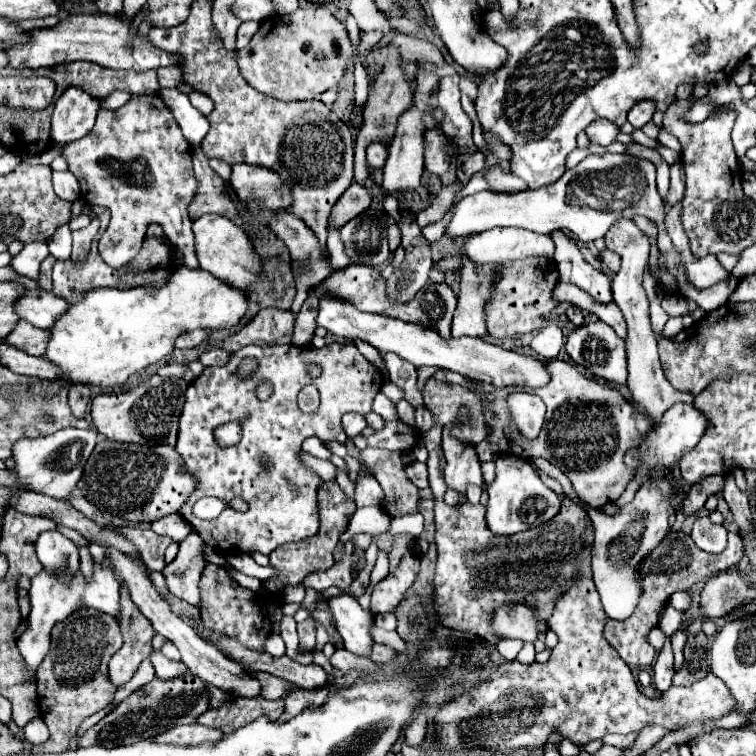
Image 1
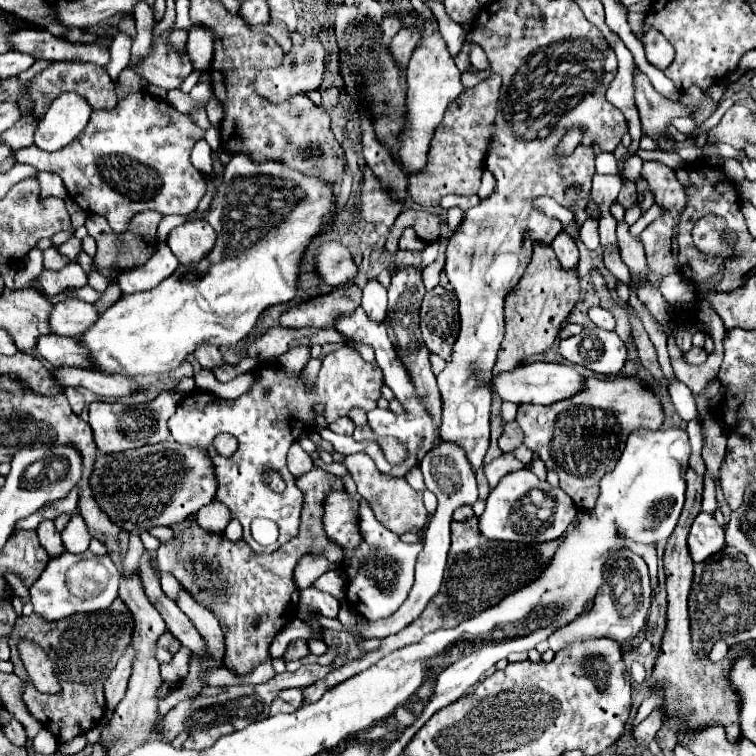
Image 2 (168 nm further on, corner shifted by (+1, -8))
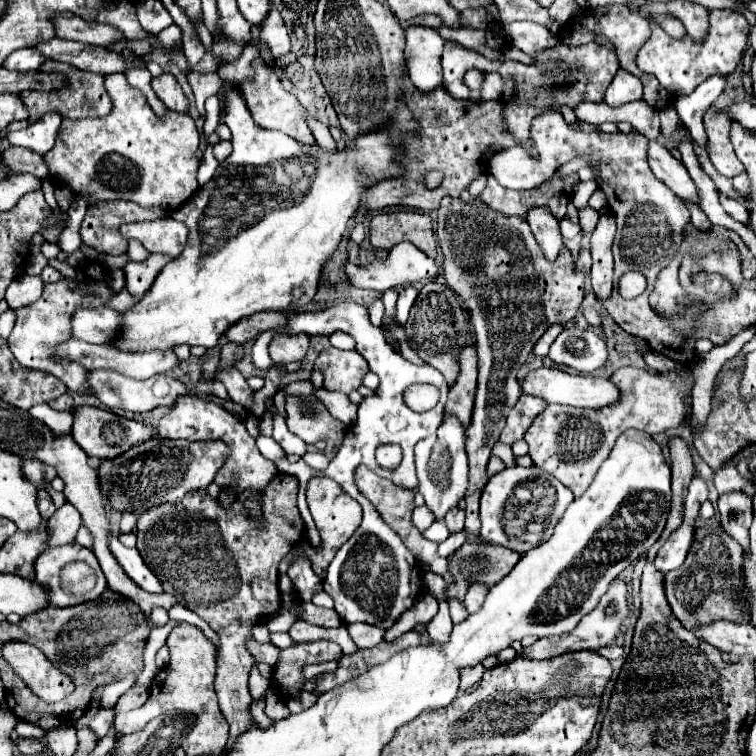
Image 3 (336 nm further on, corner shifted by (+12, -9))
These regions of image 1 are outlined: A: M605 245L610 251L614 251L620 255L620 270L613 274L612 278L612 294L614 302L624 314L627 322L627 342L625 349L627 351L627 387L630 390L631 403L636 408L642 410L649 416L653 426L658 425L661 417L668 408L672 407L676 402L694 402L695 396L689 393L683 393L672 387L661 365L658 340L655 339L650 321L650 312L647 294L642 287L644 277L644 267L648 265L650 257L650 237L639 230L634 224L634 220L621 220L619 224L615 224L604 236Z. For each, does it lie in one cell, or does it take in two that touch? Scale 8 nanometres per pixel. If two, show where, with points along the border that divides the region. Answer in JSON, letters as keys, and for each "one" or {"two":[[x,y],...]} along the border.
{"A":"one"}

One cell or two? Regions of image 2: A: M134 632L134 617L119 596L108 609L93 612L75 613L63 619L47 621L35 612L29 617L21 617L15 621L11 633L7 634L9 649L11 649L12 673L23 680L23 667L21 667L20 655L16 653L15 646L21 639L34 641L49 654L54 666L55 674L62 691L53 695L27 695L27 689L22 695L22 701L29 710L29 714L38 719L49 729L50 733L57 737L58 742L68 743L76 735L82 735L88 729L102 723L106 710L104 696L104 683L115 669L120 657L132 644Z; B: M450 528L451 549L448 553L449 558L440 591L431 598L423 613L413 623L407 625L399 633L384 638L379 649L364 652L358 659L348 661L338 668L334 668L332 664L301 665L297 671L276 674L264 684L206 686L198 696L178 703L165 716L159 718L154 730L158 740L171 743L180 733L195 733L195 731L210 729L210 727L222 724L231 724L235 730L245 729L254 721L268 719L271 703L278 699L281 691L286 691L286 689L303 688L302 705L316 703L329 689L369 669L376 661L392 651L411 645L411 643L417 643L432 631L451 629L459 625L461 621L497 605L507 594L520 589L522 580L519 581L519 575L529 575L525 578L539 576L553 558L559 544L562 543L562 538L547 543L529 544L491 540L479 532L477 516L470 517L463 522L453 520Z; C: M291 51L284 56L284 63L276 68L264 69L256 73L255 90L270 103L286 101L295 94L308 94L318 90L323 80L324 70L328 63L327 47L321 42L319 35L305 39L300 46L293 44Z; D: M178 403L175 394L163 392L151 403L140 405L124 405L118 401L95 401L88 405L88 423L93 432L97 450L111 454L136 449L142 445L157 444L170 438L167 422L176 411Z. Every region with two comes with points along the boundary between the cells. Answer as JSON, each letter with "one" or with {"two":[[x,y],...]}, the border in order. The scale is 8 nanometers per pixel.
{"A":"one","B":{"two":[[334,669],[318,680],[303,688]]},"C":"one","D":"one"}

